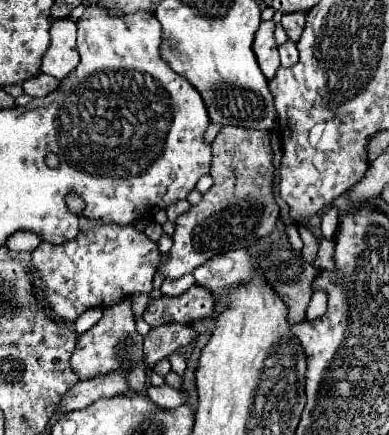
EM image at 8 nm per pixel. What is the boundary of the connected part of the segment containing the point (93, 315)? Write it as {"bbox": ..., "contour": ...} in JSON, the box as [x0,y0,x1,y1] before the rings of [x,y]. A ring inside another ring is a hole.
{"bbox":[74,308,102,334],"contour":[[[92,308],[92,310],[84,312],[84,314],[74,322],[74,332],[76,332],[76,334],[82,334],[82,332],[90,330],[100,318],[102,318],[102,308]]]}

